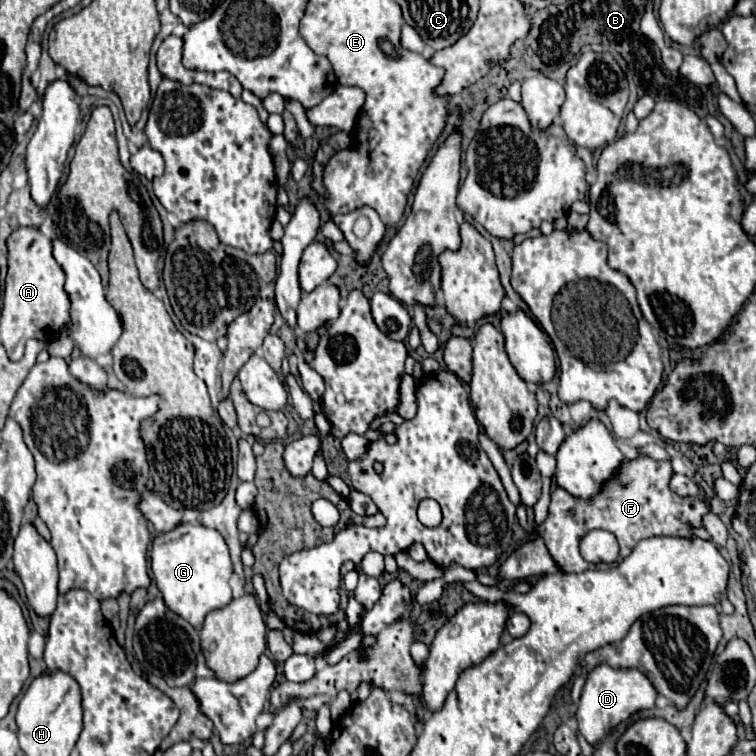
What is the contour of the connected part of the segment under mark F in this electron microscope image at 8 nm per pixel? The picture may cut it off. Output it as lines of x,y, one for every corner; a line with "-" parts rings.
638,454
634,460
624,460
624,462
618,466
618,470
614,472
614,476
612,476
610,480
606,480
604,486
600,488
600,492
596,492
590,500
572,496
572,494
566,492
564,488
556,486
556,488
552,490
552,502
550,502
548,518
546,518
544,524
540,524
538,534
540,534
540,538
546,542
546,548
548,548
548,552
552,554
554,562
560,566
560,570
566,572
566,574
570,574
570,572
572,572
572,574
580,574
580,572
584,572
584,570
588,570
588,568
594,568
594,570
614,568
614,564
588,564
588,562
580,556
580,552
578,552
578,542
580,542
580,538
582,538
588,530
594,530
594,528
610,530
610,532
618,538
620,558
618,558
616,562
622,562
642,538
648,538
648,536
690,536
688,524
702,526
702,518
710,512
710,506
704,504
700,498
680,498
680,496
676,496
674,492
670,492
668,482
670,482
670,478
672,478
674,474
676,474
676,472
674,472
670,460
654,460
654,458
648,456
648,454

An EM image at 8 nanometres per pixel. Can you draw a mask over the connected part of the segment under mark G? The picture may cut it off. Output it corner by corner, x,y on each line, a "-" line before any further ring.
180,522
176,528
158,534
152,542
152,572
172,612
184,616
194,628
200,628
204,616
216,608
224,608
232,600
228,578
232,574
232,560
226,540
214,528
204,524

